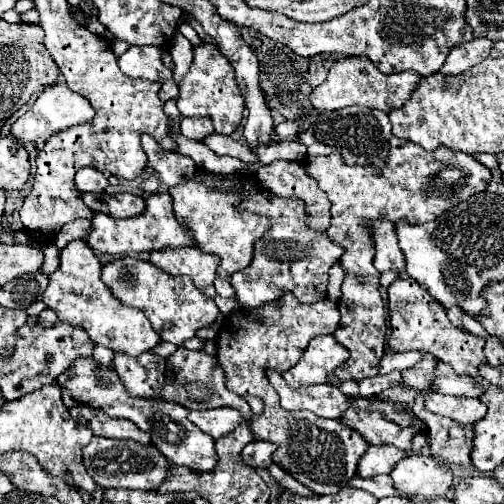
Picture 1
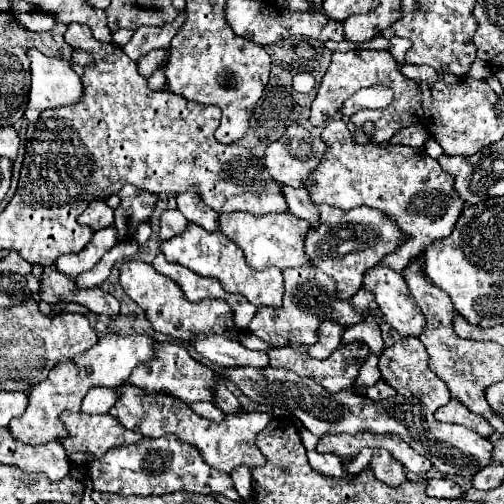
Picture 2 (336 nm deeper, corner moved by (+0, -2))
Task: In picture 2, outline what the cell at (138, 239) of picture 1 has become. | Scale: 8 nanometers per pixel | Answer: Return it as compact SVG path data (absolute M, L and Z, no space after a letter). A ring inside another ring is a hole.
M189 222L187 230L177 234L177 238L161 242L161 252L167 256L169 262L177 262L201 276L217 278L227 292L243 294L255 306L281 306L283 298L281 270L267 268L261 272L253 272L253 268L249 268L245 262L243 250L231 240L227 240L221 232L207 232L201 230L201 226L193 226L193 222Z

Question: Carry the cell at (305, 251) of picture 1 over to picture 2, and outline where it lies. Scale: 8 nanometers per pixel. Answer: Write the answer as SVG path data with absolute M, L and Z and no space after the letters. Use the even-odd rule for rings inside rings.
M319 204L317 210L319 226L317 230L307 230L305 254L309 254L309 264L335 280L337 298L349 300L357 292L357 288L361 288L365 270L373 268L385 254L393 252L399 246L403 234L393 224L393 220L367 206L343 212L329 204Z

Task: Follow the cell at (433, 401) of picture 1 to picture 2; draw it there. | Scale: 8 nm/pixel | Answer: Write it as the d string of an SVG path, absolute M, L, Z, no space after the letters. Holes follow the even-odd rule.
M449 400L445 406L441 406L437 412L435 412L435 418L439 422L451 422L451 424L461 424L481 436L489 436L493 434L493 426L483 418L483 416L477 416L473 412L469 412L461 402L457 400Z

